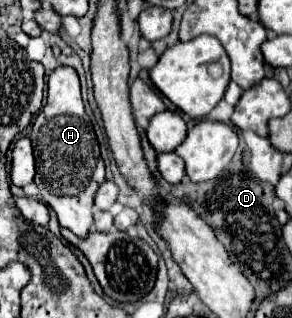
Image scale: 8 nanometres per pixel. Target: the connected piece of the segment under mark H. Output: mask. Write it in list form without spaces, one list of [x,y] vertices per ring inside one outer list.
[[[56,68],[48,78],[48,100],[46,106],[34,120],[30,140],[36,154],[36,186],[42,202],[52,208],[58,216],[58,224],[68,228],[80,238],[92,228],[92,206],[94,194],[100,182],[106,178],[104,160],[100,158],[100,146],[86,116],[84,102],[80,96],[80,80],[74,68]]]

